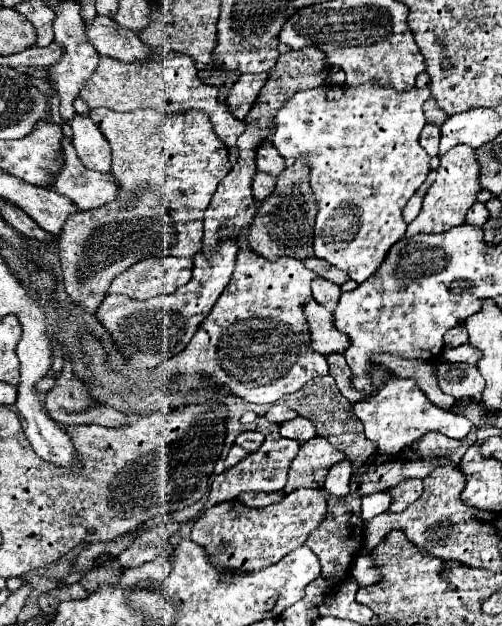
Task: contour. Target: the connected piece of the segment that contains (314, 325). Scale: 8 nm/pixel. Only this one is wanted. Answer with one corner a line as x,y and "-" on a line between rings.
313,298
305,306
305,318
309,322
309,332
311,332
311,346
315,352
329,356
335,352
345,352
351,344
347,334
341,334
335,330
331,322
331,312
319,306

